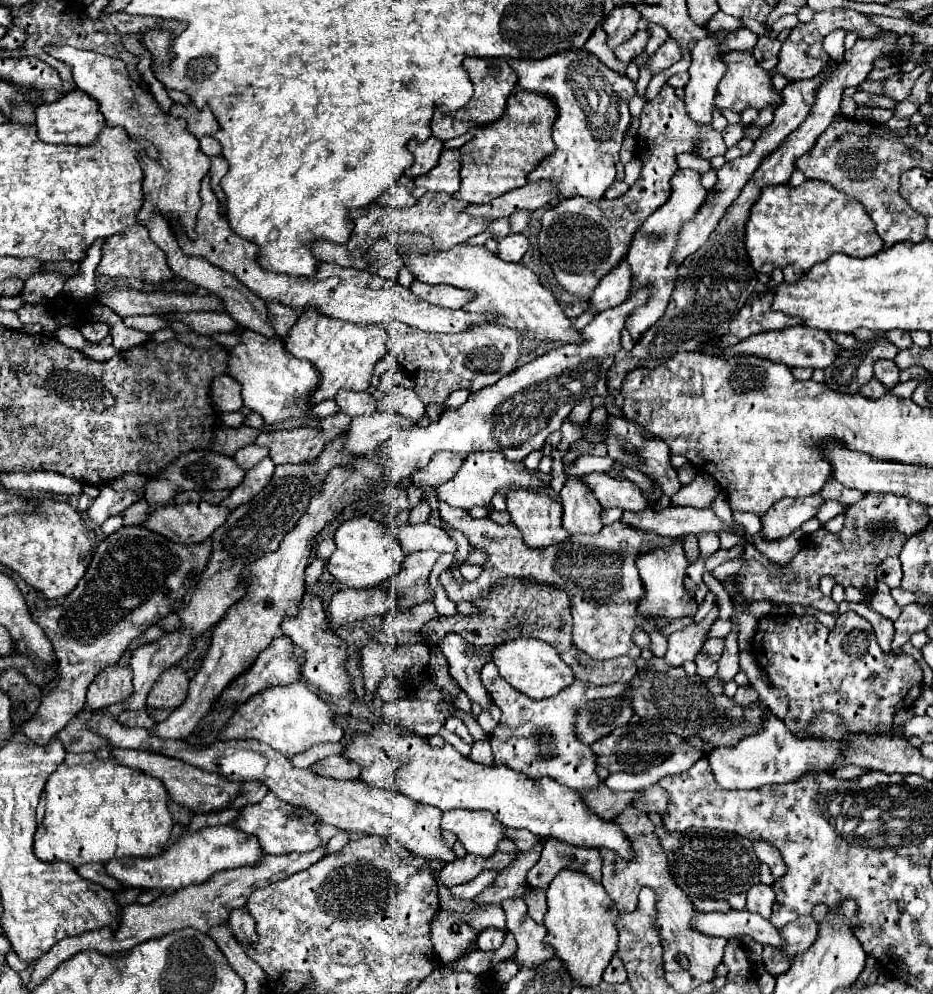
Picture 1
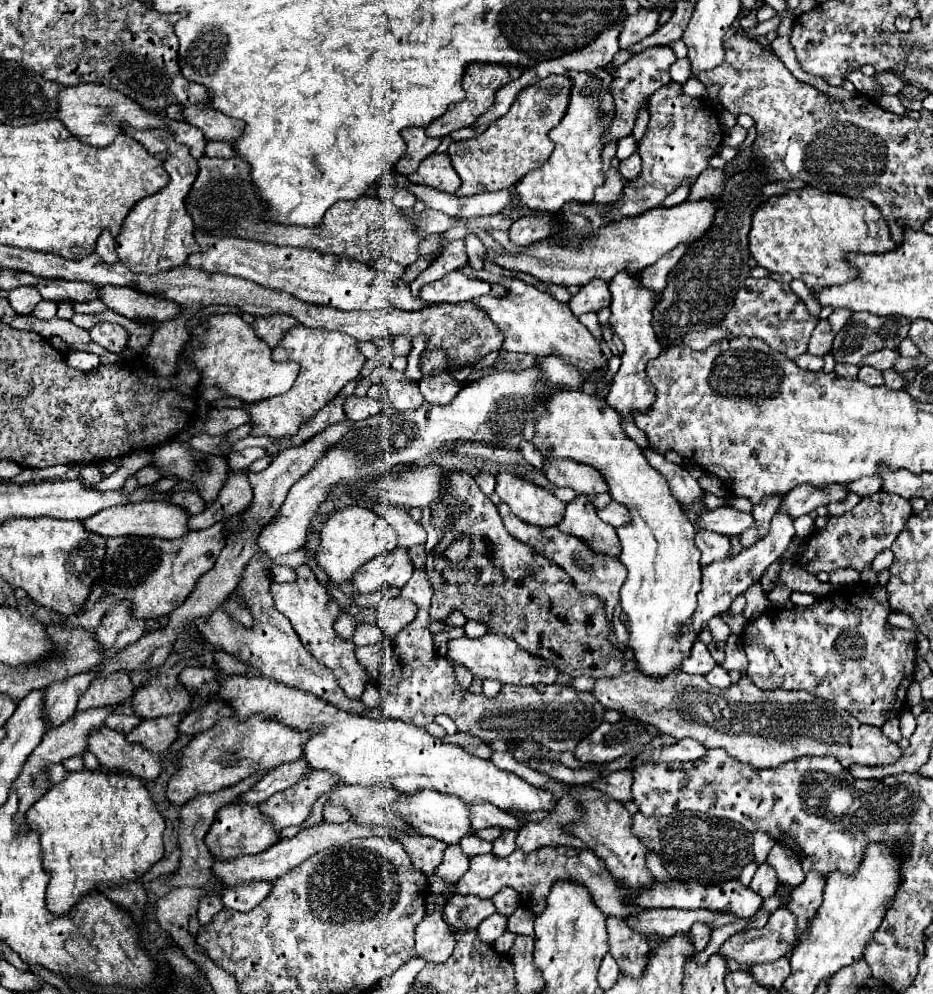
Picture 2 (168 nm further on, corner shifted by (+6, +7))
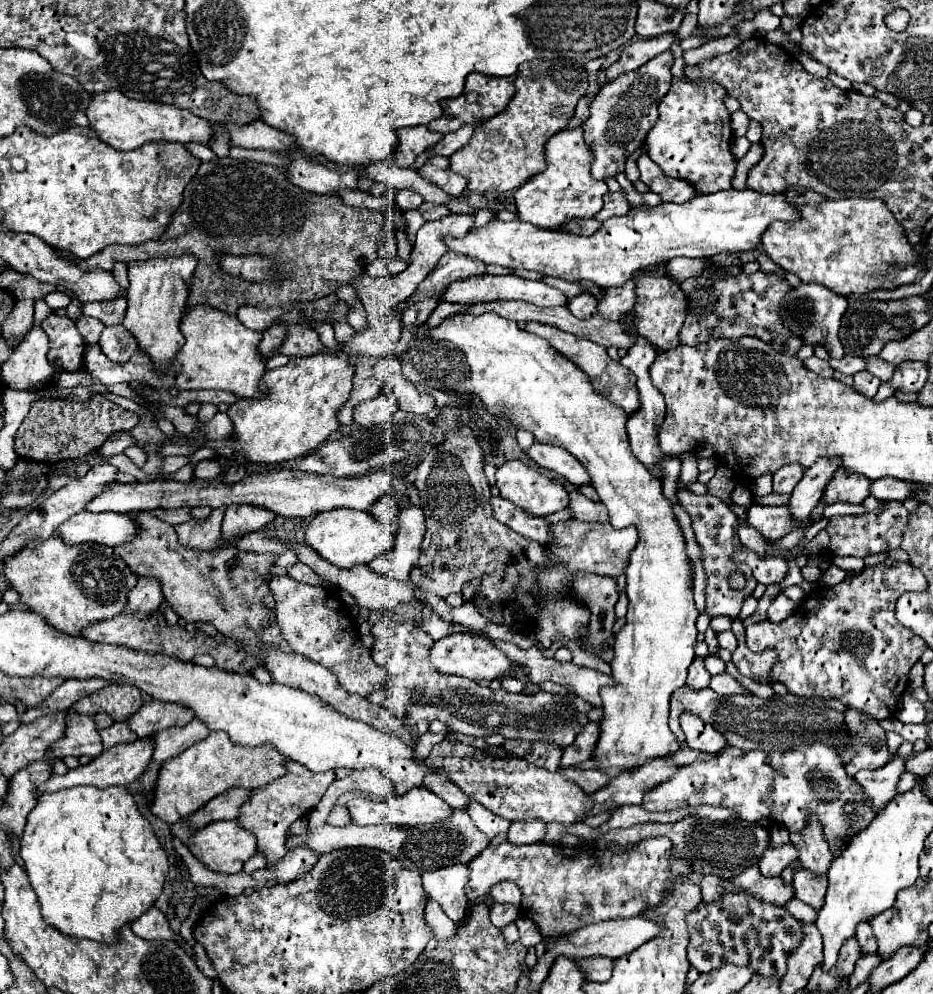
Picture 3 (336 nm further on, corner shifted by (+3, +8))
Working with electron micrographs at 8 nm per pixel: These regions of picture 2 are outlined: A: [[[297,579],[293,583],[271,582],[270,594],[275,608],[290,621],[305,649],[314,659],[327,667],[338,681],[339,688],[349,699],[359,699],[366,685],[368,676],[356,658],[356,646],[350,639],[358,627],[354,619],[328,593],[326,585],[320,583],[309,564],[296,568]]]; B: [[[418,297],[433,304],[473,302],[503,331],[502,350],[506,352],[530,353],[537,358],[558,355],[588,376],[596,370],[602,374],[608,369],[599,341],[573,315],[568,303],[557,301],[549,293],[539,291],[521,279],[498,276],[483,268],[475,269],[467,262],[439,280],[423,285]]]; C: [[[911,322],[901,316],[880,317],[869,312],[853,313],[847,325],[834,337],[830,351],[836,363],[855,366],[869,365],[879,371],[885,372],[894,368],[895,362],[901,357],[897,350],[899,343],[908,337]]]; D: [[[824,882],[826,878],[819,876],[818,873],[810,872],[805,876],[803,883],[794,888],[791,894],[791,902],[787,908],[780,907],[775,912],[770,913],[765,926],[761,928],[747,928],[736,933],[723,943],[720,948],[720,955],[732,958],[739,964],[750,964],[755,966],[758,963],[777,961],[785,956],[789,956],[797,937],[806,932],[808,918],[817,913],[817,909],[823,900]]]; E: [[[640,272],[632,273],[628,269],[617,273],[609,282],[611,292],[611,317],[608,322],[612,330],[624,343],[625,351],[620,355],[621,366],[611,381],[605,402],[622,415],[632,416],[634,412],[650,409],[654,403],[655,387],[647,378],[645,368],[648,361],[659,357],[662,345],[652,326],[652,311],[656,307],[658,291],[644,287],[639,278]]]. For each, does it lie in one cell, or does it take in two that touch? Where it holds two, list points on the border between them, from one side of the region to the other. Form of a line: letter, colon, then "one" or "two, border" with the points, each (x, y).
A: two, border (343, 611), (334, 620), (332, 628), (342, 638), (349, 640)
B: two, border (455, 270), (498, 283), (504, 289), (503, 296), (481, 295), (472, 301)
C: two, border (896, 349), (886, 347), (871, 352), (862, 361), (863, 365)
D: two, border (786, 908), (797, 917), (797, 931), (795, 933), (797, 936)
E: one

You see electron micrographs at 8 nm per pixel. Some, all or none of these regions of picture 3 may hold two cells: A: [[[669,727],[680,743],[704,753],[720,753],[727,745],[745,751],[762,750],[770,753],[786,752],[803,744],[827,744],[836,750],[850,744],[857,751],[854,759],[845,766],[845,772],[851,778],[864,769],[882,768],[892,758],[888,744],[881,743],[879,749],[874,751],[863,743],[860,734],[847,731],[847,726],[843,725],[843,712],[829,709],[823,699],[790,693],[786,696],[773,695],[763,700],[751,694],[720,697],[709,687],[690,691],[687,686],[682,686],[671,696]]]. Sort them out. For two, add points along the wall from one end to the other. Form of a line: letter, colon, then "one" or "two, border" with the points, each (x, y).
A: two, border (685, 742), (679, 715), (684, 710), (688, 710), (712, 725), (725, 738), (727, 744)

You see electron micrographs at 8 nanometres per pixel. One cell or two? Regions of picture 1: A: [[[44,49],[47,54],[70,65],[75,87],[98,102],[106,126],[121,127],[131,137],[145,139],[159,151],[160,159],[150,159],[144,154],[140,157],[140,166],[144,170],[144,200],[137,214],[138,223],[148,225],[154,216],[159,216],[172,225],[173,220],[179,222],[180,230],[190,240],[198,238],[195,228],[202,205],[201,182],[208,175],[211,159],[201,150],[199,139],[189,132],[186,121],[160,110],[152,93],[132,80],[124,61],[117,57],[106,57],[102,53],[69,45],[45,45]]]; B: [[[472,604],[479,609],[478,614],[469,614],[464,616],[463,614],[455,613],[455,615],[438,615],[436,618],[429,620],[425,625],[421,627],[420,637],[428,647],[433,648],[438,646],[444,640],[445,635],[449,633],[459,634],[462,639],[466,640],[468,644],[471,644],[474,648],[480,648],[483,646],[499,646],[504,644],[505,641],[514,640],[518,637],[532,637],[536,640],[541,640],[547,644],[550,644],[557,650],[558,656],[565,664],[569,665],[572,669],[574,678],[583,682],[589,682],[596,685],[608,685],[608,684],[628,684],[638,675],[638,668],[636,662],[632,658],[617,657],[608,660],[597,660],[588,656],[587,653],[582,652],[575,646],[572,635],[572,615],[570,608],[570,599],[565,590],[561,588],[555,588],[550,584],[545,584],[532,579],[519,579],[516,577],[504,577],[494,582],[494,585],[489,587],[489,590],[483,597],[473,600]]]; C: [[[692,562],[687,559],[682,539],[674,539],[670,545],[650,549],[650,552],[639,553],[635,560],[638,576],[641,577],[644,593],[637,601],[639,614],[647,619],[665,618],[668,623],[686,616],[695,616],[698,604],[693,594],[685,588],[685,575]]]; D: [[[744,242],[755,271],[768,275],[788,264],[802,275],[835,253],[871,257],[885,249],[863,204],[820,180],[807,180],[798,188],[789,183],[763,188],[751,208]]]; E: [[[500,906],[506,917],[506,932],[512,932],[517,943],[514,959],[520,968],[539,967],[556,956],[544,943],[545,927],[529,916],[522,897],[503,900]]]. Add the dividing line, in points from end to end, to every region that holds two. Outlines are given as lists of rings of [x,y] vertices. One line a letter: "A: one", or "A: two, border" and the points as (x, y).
A: one
B: one
C: one
D: one
E: one

